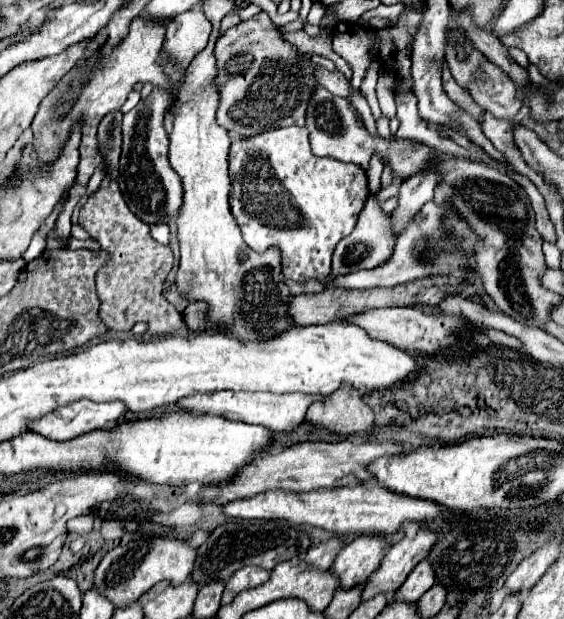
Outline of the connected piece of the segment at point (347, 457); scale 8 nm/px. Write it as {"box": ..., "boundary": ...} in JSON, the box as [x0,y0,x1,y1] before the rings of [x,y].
{"box":[198,440,406,504],"boundary":[[[342,440],[338,444],[328,442],[302,442],[296,446],[290,446],[282,450],[280,454],[268,454],[264,458],[252,460],[238,472],[238,480],[234,484],[226,484],[226,488],[202,488],[198,492],[202,502],[214,502],[214,504],[226,504],[238,498],[250,498],[254,494],[266,492],[266,490],[290,490],[290,492],[310,492],[320,488],[332,488],[332,486],[354,486],[364,484],[372,480],[366,466],[374,462],[378,456],[390,456],[390,454],[402,454],[406,452],[406,446],[394,444],[394,442],[360,442],[354,444],[350,440]]]}

